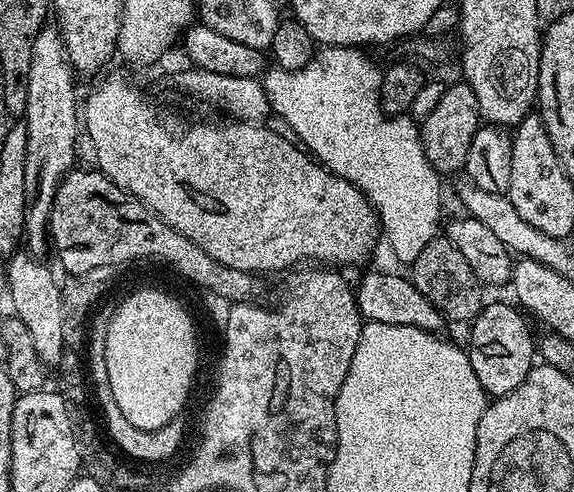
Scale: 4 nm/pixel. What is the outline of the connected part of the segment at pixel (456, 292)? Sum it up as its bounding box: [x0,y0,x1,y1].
[408,235,484,322]

